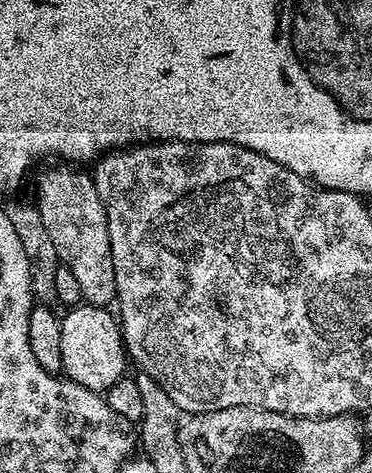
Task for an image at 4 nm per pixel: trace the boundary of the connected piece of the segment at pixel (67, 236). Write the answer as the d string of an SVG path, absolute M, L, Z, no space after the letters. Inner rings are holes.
M68 164L57 165L44 169L36 182L36 205L42 214L42 224L53 239L61 263L76 278L81 299L96 307L107 307L115 301L117 284L105 206L89 171L82 172Z

